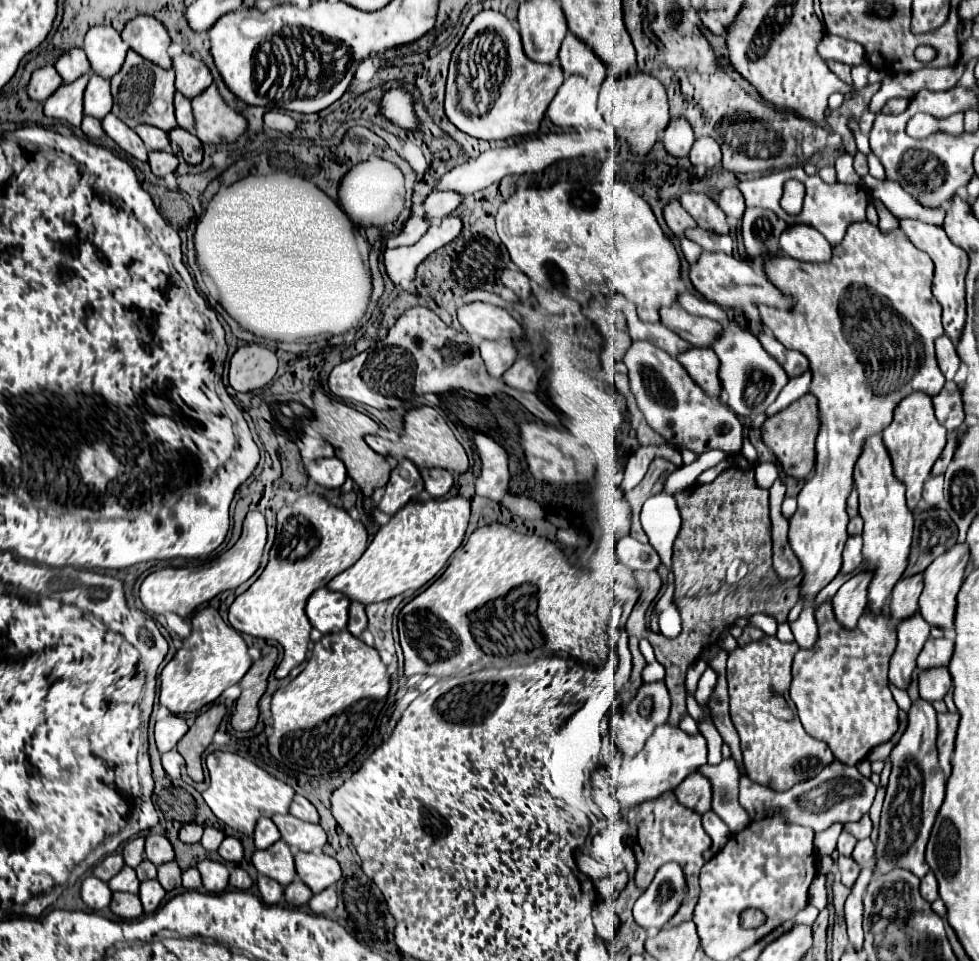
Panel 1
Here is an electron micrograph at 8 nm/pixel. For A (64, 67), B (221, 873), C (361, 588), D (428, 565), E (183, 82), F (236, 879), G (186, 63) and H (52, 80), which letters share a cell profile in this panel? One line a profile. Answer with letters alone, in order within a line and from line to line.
A
B
C D
E G
F
H

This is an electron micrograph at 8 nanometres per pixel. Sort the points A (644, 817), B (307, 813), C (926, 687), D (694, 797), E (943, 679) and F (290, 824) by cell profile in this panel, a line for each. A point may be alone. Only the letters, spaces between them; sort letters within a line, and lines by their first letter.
A
B
C E
D
F

